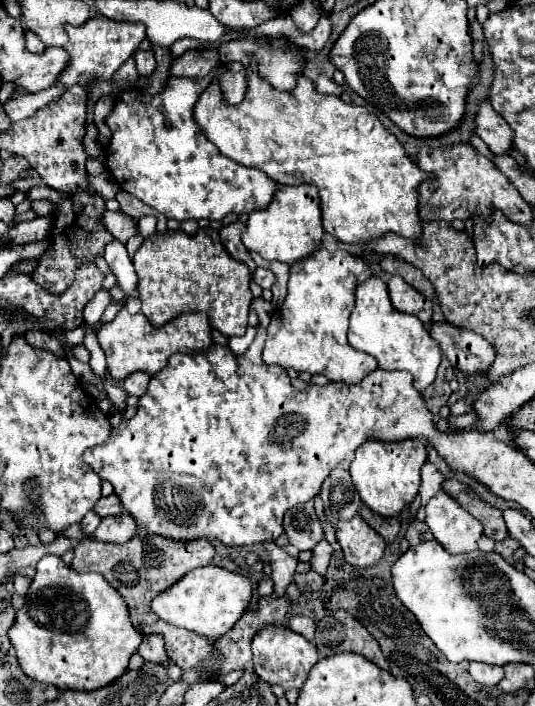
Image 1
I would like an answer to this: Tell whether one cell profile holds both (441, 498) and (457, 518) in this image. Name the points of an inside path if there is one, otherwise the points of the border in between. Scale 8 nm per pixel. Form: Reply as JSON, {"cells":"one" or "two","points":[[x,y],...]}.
{"cells":"one","points":[[459,517]]}

